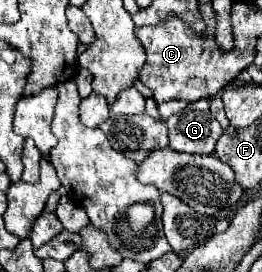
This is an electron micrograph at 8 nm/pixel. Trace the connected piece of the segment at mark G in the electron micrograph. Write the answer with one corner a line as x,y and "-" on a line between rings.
206,98
188,104
180,114
170,116
166,126
170,130
170,148
186,154
212,154
214,144
222,134
222,126
212,116

